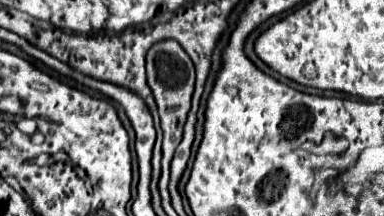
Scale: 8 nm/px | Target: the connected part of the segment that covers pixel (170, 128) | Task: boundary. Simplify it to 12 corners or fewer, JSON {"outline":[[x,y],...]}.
{"outline":[[177,41],[147,53],[163,129],[161,191],[191,109],[195,67]]}

